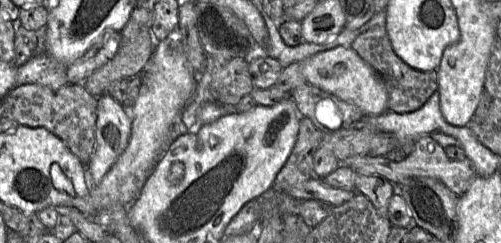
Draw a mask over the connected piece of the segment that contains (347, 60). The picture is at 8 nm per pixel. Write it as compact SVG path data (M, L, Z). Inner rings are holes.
M339 46L319 52L300 63L307 83L352 103L365 115L377 116L387 112L388 93L382 78L351 47Z

